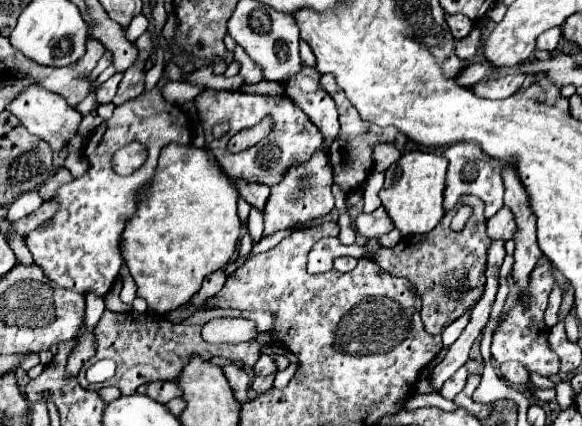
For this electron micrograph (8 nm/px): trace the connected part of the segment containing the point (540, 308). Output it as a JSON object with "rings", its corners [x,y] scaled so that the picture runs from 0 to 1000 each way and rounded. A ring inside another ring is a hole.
{"rings":[[[933,599],[926,608],[923,627],[912,641],[912,674],[909,674],[909,692],[905,692],[905,716],[888,711],[885,721],[878,721],[871,744],[868,744],[868,754],[847,782],[844,833],[847,833],[847,843],[857,857],[871,852],[871,847],[892,847],[892,852],[899,852],[905,862],[909,876],[926,876],[933,885],[957,880],[957,871],[960,871],[960,838],[943,819],[943,805],[940,805],[940,777],[943,772],[933,758],[933,735],[936,735],[936,721],[940,721],[943,688],[950,683],[950,669],[957,669],[954,627]]]}

